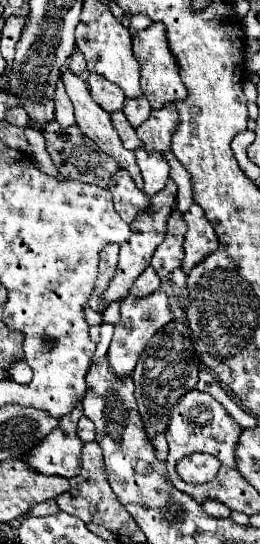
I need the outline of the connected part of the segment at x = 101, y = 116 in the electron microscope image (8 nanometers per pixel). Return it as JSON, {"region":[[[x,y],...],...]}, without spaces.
{"region":[[[65,72],[63,76],[63,82],[65,82],[65,88],[67,88],[67,94],[75,106],[75,120],[77,120],[77,126],[105,152],[109,154],[119,166],[123,166],[131,178],[135,180],[137,188],[143,190],[143,182],[141,182],[141,174],[137,170],[137,164],[135,164],[135,158],[133,158],[133,152],[125,150],[121,146],[121,140],[117,138],[117,132],[113,130],[111,122],[109,122],[109,112],[101,110],[97,106],[97,102],[93,102],[91,94],[89,94],[89,88],[85,86],[85,80],[81,80],[79,76],[71,74],[71,72]]]}

